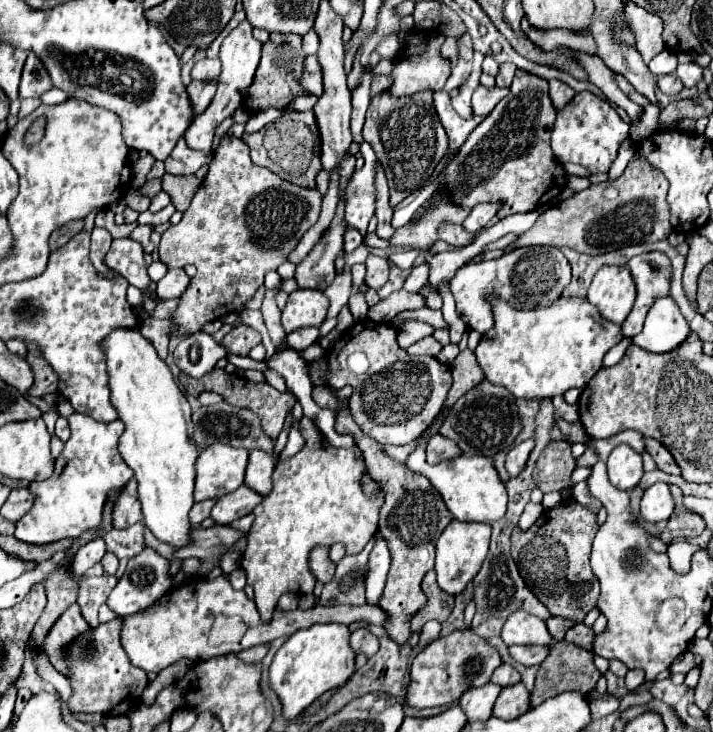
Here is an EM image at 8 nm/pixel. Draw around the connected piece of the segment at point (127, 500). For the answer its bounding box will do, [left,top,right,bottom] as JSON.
[113,479,143,529]

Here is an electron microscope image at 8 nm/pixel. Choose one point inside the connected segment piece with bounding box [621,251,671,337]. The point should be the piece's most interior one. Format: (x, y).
(651, 271)

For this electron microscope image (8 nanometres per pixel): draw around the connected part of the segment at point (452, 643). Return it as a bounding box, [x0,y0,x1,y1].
[407,629,501,709]

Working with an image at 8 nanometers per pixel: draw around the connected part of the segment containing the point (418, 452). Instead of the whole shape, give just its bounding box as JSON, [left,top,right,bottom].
[408,409,507,523]

